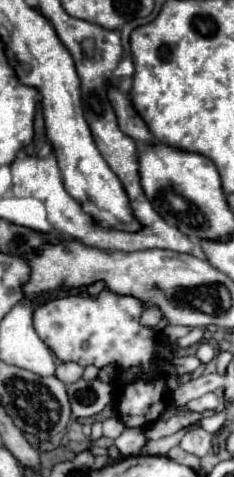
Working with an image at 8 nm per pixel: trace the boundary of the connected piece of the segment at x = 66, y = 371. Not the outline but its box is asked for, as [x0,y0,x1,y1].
[55,362,83,384]

